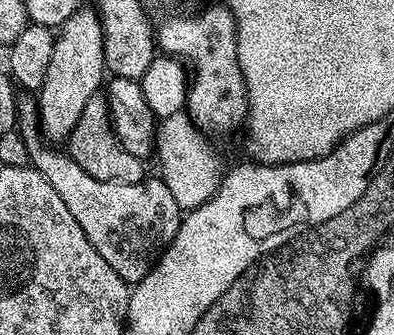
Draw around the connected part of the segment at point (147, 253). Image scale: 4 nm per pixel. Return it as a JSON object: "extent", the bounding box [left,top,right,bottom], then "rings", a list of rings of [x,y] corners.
{"extent":[17,96,181,281],"rings":[[[30,96],[18,98],[17,132],[21,139],[25,139],[25,147],[29,147],[31,168],[53,183],[53,191],[61,195],[65,207],[69,207],[69,215],[81,223],[81,231],[85,231],[89,243],[97,247],[101,259],[105,259],[105,263],[109,263],[109,267],[113,267],[113,271],[117,271],[123,281],[143,281],[159,261],[159,256],[171,246],[171,240],[179,230],[181,210],[169,187],[162,179],[148,180],[138,185],[93,179],[93,175],[86,173],[73,160],[70,152],[63,150],[62,153],[59,150],[62,148],[45,143],[39,123],[39,106],[27,97]]]}

